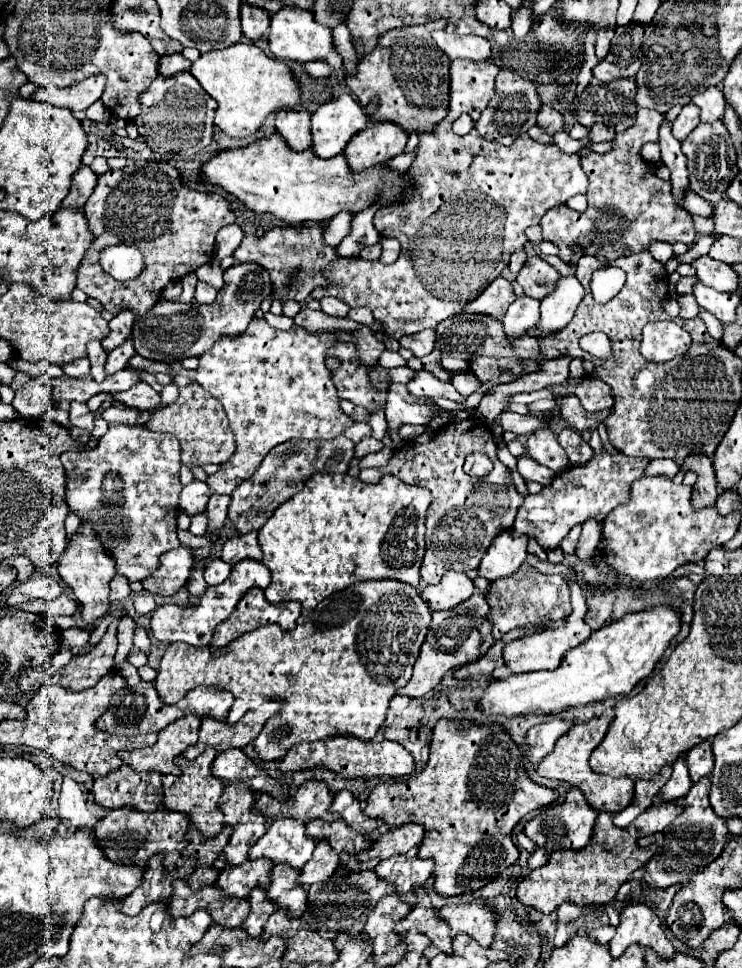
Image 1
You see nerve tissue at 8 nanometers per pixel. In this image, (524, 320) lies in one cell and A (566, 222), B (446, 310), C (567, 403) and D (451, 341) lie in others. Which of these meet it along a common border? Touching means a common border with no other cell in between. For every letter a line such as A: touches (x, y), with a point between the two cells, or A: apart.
A: apart
B: apart
C: apart
D: touches (504, 331)

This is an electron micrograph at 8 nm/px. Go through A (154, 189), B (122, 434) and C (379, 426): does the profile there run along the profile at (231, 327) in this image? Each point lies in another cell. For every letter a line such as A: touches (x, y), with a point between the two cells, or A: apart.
A: touches (149, 309)
B: apart
C: apart

